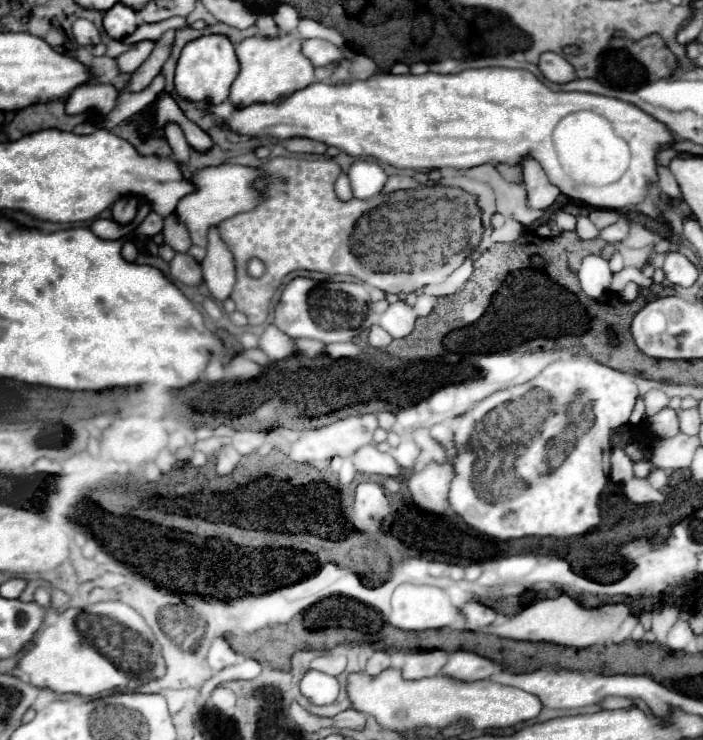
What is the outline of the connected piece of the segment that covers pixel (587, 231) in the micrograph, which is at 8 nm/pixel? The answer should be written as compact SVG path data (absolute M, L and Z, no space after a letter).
M577 215L575 219L577 219L577 223L575 223L575 233L577 233L581 239L595 239L595 237L599 235L597 227L595 227L587 217Z

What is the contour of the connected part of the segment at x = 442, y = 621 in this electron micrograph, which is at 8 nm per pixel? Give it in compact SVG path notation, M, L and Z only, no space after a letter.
M399 585L391 597L391 613L387 615L387 623L405 631L423 631L423 629L465 629L463 615L451 603L451 599L437 587L427 585Z

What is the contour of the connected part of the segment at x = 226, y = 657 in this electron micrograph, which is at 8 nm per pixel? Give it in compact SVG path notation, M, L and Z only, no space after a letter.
M215 641L209 649L209 655L207 655L207 661L211 665L213 671L221 671L225 669L227 665L233 665L237 663L237 655L223 643L223 641Z

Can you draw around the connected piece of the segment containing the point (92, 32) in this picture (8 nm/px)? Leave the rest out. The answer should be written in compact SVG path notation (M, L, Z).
M77 19L73 23L73 35L81 45L97 45L101 41L97 27L87 19Z

